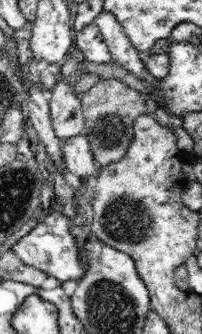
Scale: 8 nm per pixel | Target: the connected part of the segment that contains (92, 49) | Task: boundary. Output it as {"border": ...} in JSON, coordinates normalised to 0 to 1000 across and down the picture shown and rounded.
{"border":[[[460,66],[371,96],[381,144],[436,186],[530,192],[554,186],[554,168],[485,78]]]}

